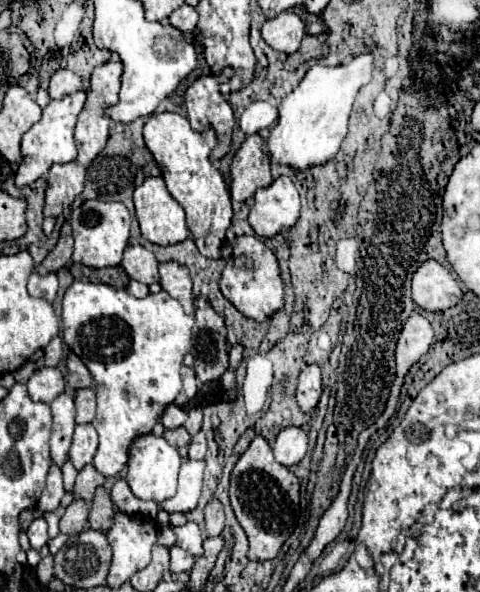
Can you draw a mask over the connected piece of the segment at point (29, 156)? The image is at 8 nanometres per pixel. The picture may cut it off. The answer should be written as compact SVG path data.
M76 91L58 101L50 101L42 111L42 119L32 125L22 137L22 163L16 173L16 187L26 187L48 173L54 163L70 163L78 155L74 145L74 125L84 109L86 91Z

